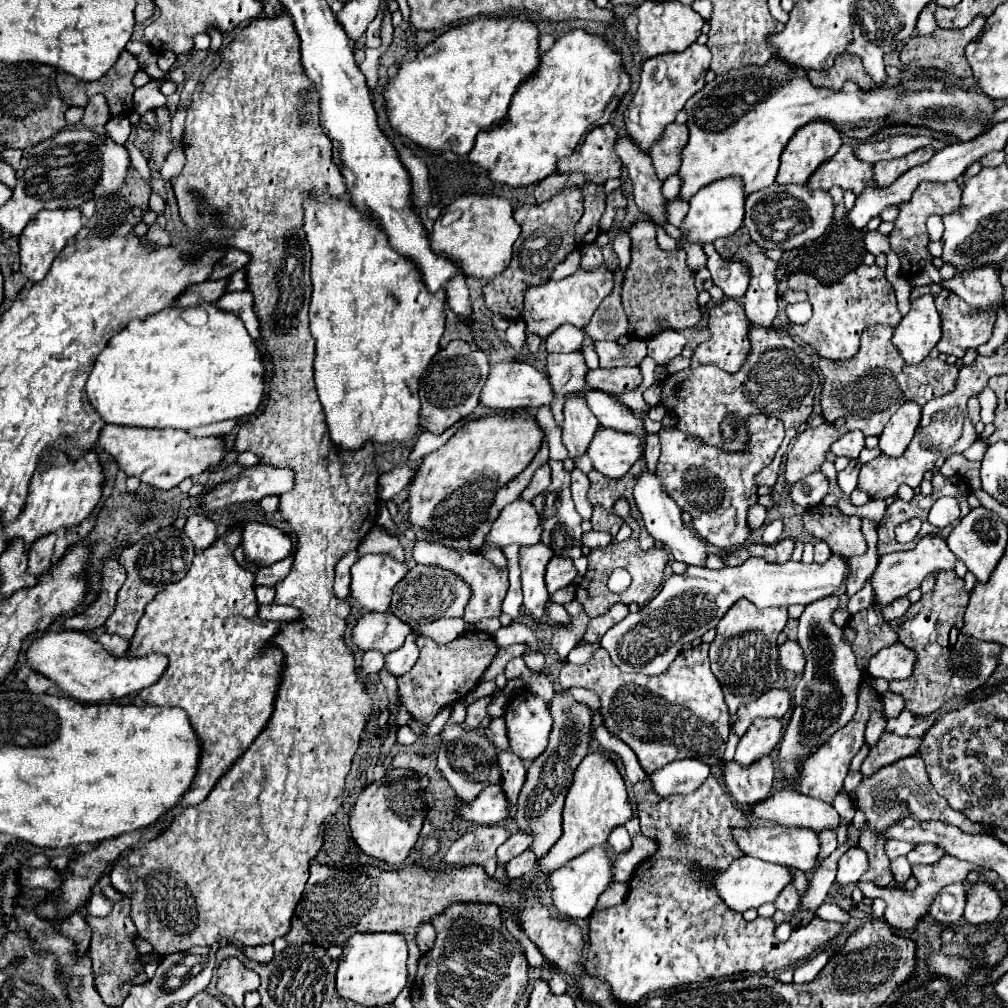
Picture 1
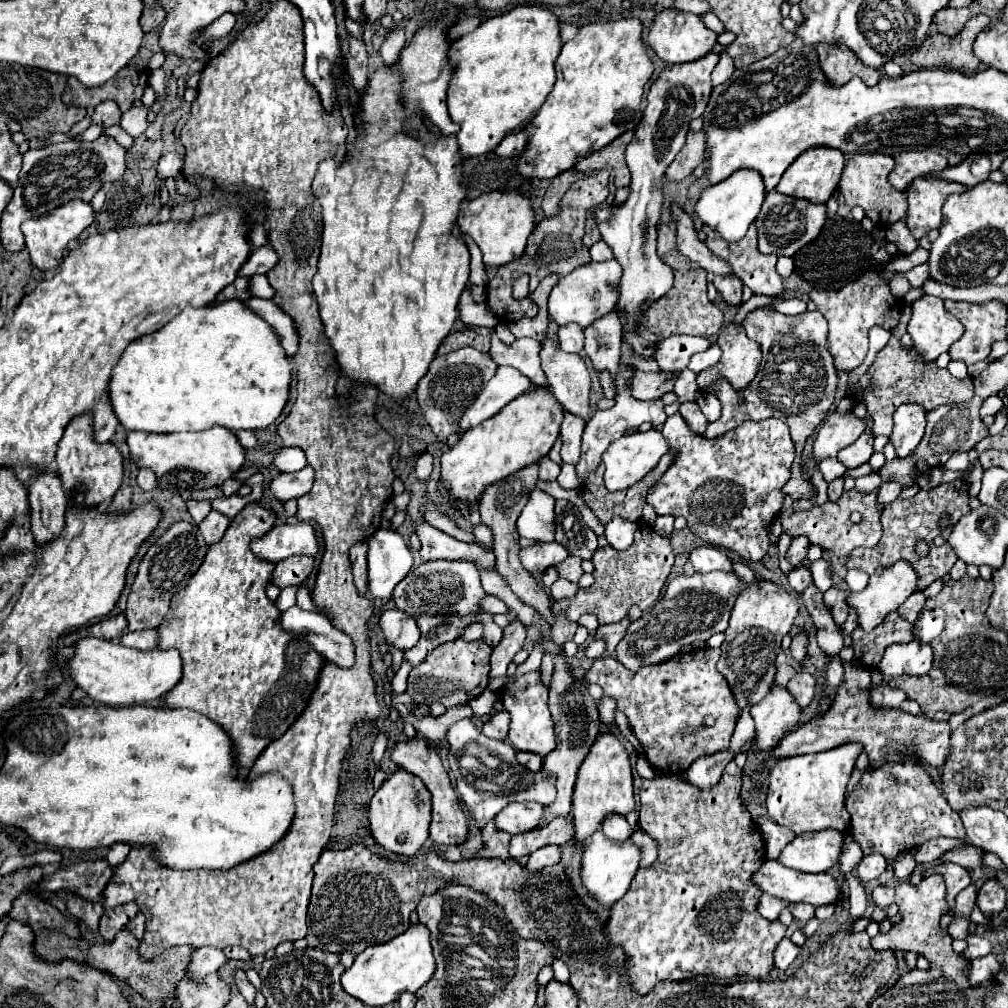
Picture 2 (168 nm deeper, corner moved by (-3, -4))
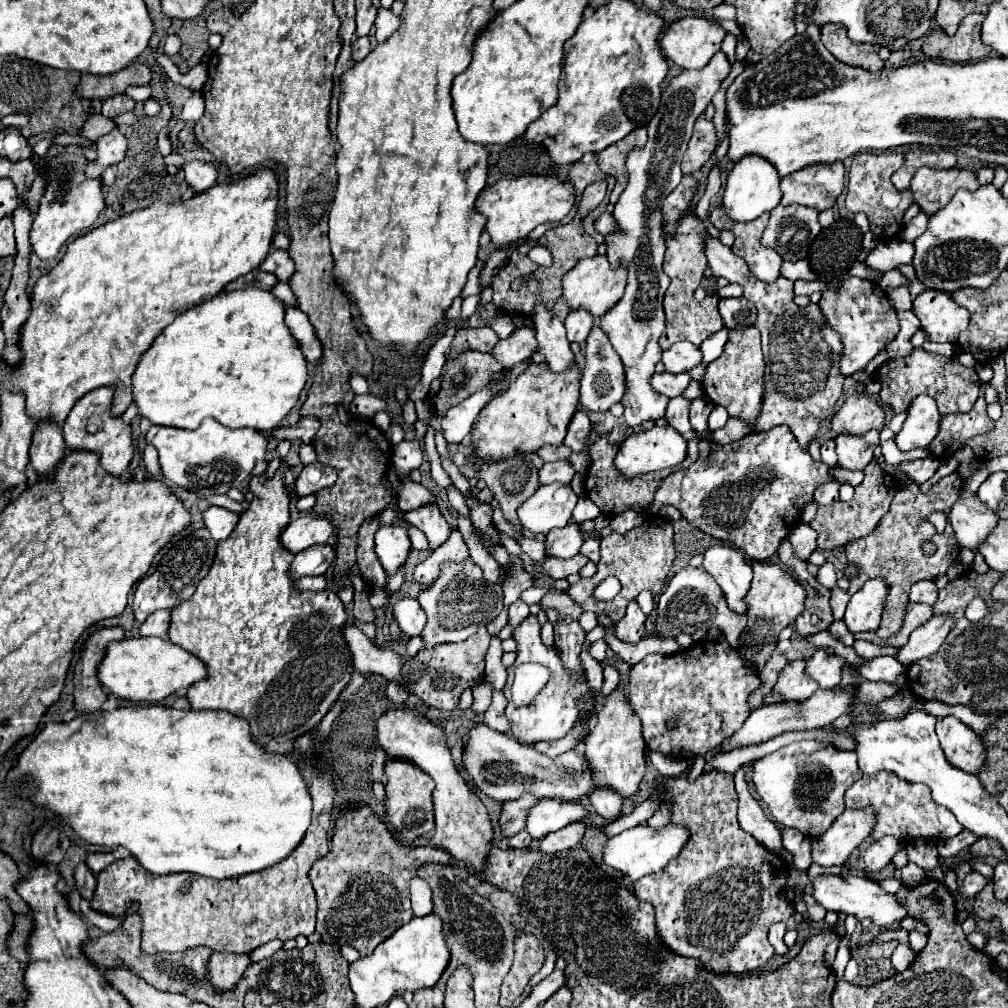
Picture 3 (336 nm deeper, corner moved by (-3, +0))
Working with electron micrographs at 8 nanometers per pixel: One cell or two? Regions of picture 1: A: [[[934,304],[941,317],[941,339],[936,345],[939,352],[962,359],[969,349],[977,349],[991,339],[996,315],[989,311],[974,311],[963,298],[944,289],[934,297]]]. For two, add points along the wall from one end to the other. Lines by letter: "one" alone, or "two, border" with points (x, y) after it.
A: one

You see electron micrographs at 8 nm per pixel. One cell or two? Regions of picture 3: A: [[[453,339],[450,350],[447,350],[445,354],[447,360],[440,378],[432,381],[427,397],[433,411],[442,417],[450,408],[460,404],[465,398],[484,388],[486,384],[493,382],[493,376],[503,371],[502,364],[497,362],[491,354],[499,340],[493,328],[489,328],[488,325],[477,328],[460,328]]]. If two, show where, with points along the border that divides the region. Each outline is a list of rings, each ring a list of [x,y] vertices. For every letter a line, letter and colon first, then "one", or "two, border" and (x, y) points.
A: two, border (490, 353), (467, 349), (447, 359)

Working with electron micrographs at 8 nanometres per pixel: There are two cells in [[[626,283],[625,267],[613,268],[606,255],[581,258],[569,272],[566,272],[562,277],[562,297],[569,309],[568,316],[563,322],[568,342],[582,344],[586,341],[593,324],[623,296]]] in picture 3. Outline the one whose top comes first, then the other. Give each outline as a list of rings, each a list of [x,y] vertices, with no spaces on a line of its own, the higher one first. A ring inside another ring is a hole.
[[[606,255],[581,258],[581,260],[562,277],[562,297],[569,311],[587,311],[599,320],[623,296],[627,283],[625,267],[613,268]]]
[[[569,311],[565,319],[563,323],[568,342],[577,342],[578,344],[586,341],[593,324],[597,322],[587,311]]]

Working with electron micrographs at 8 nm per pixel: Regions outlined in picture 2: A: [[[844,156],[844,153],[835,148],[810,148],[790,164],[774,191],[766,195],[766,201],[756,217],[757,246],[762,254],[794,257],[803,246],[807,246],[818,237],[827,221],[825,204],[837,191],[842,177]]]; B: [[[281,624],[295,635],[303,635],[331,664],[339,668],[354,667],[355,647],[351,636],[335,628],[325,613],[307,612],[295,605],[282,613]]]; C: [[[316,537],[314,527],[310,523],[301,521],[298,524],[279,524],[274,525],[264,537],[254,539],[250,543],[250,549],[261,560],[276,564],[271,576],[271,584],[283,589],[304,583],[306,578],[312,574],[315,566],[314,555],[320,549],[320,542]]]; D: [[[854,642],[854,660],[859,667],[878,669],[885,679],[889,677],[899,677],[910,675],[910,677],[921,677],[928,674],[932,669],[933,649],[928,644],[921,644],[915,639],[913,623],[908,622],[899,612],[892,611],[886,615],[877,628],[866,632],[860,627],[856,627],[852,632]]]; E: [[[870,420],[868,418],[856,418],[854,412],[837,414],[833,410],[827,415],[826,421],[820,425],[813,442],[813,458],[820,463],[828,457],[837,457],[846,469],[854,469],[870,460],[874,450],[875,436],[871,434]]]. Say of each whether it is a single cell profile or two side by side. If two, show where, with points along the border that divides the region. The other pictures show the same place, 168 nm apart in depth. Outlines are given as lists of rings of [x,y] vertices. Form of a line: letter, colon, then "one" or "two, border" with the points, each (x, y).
A: two, border (774, 190), (791, 197), (824, 205)
B: one
C: two, border (313, 557), (305, 554), (290, 555), (275, 563)
D: two, border (914, 639), (906, 642), (895, 642), (888, 646), (883, 652), (878, 668)
E: two, border (868, 430), (865, 430), (852, 443), (846, 445), (837, 456)

